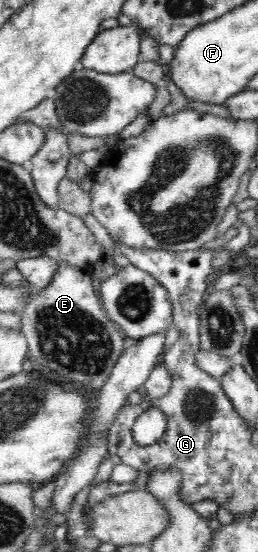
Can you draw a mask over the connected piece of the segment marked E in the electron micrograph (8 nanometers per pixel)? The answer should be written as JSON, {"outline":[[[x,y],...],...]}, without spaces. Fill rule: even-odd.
{"outline":[[[59,262],[51,285],[21,310],[21,330],[28,343],[27,357],[39,370],[49,368],[79,387],[100,391],[125,347],[121,329],[108,319],[91,281],[88,271]]]}

